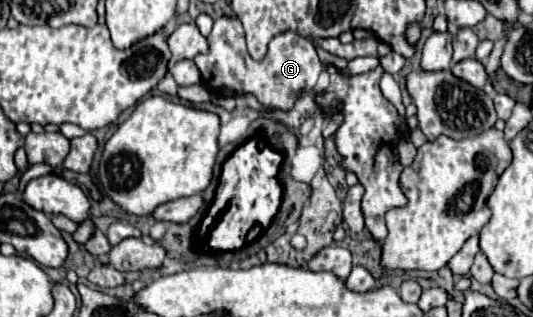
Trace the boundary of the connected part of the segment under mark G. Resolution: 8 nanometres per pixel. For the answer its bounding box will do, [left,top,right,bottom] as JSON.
[194,17,324,109]

